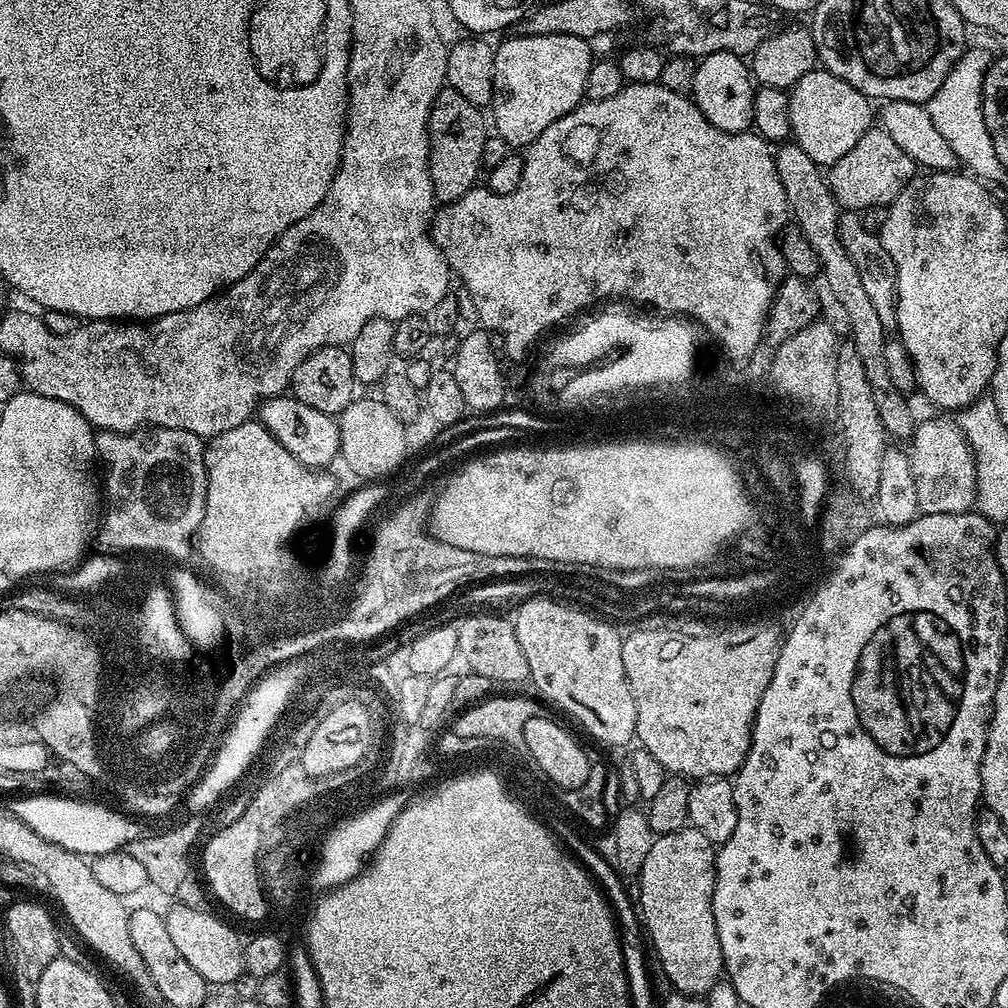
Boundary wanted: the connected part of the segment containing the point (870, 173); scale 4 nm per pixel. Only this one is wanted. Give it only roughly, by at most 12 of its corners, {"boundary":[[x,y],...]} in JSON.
{"boundary":[[880,126],[831,165],[844,210],[892,203],[918,165]]}

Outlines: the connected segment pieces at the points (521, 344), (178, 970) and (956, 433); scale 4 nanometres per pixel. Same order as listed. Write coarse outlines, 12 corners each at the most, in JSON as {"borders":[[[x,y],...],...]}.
{"borders":[[[625,83],[430,229],[520,360],[608,293],[744,361],[786,269],[769,141]],[[132,908],[134,950],[164,999],[203,1005],[208,981],[182,958],[161,913]],[[924,420],[907,449],[923,515],[976,503],[976,458],[957,423]]]}

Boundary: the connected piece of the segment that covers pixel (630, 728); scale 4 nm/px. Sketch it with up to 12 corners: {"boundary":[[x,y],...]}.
{"boundary":[[515,605],[530,684],[620,748],[638,722],[615,623]]}

